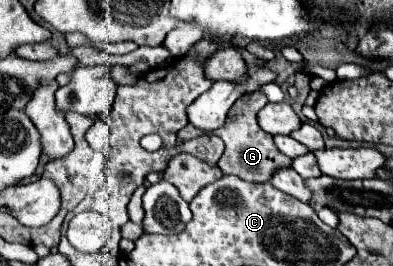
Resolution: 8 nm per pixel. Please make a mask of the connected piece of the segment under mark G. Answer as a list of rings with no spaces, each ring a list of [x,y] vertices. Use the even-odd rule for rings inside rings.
[[[250,92],[250,94],[244,94],[240,100],[234,102],[234,106],[230,108],[228,112],[228,120],[224,122],[222,128],[218,128],[218,138],[222,138],[226,150],[222,154],[222,158],[218,160],[218,168],[224,172],[224,174],[234,174],[234,176],[240,176],[242,180],[248,180],[248,182],[268,182],[272,172],[280,166],[290,166],[290,158],[282,156],[274,142],[272,142],[272,134],[264,132],[258,122],[256,122],[256,114],[260,112],[260,108],[264,108],[268,104],[266,96],[262,92]]]

